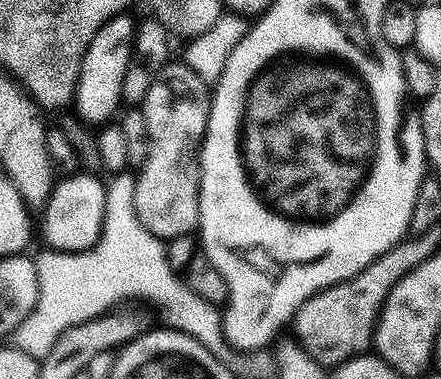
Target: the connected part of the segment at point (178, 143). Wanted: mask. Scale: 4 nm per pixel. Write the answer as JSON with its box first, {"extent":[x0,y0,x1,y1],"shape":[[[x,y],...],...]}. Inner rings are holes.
{"extent":[135,62,211,241],"shape":[[[168,62],[149,85],[141,104],[147,126],[147,150],[143,168],[135,175],[135,212],[145,229],[164,241],[190,236],[199,225],[198,190],[179,191],[178,175],[186,159],[198,160],[209,121],[211,94],[209,84],[186,62]]]}

